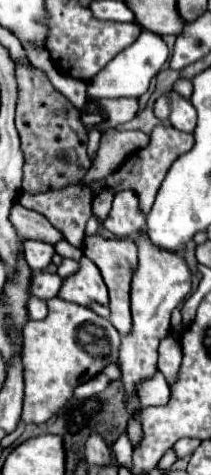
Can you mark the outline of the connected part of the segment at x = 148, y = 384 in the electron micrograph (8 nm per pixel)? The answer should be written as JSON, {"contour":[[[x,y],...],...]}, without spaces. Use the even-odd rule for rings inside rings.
{"contour":[[[159,370],[149,377],[149,379],[143,379],[135,385],[135,393],[137,397],[141,399],[141,405],[143,407],[149,407],[149,405],[163,405],[167,403],[169,399],[169,389],[159,389],[161,387],[161,375]]]}

